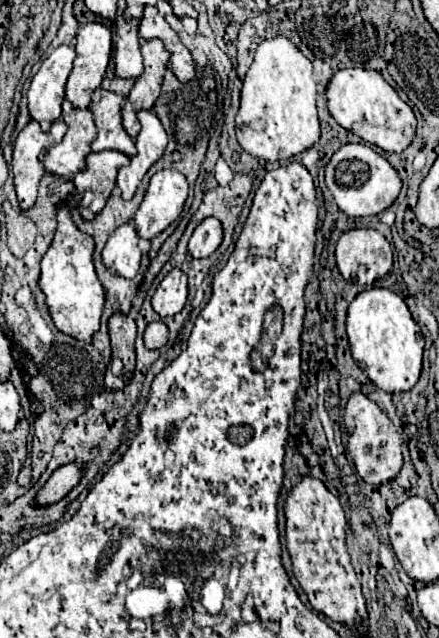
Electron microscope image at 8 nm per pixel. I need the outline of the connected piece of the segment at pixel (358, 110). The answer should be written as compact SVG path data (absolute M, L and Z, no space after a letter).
M361 67L341 69L331 77L325 95L327 95L329 111L335 117L335 121L341 127L353 131L363 141L373 143L387 153L401 153L413 143L415 127L417 127L415 113L397 95L397 91L381 77L379 71L361 69Z

